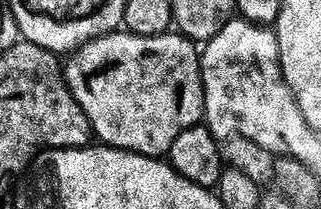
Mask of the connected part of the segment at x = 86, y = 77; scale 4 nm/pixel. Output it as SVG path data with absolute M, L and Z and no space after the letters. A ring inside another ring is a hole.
M117 29L77 47L67 59L63 64L64 80L101 144L164 157L182 129L190 129L203 120L200 51L184 35L135 35Z

